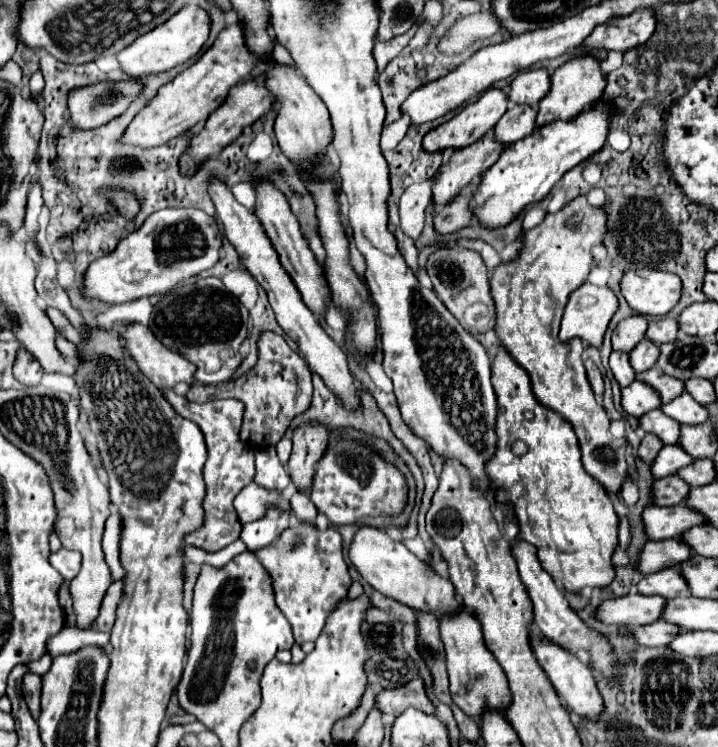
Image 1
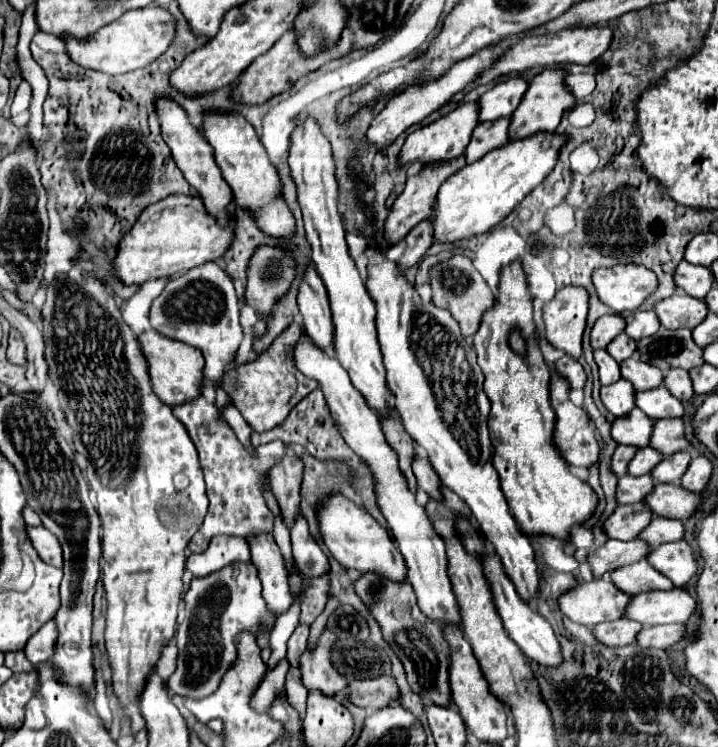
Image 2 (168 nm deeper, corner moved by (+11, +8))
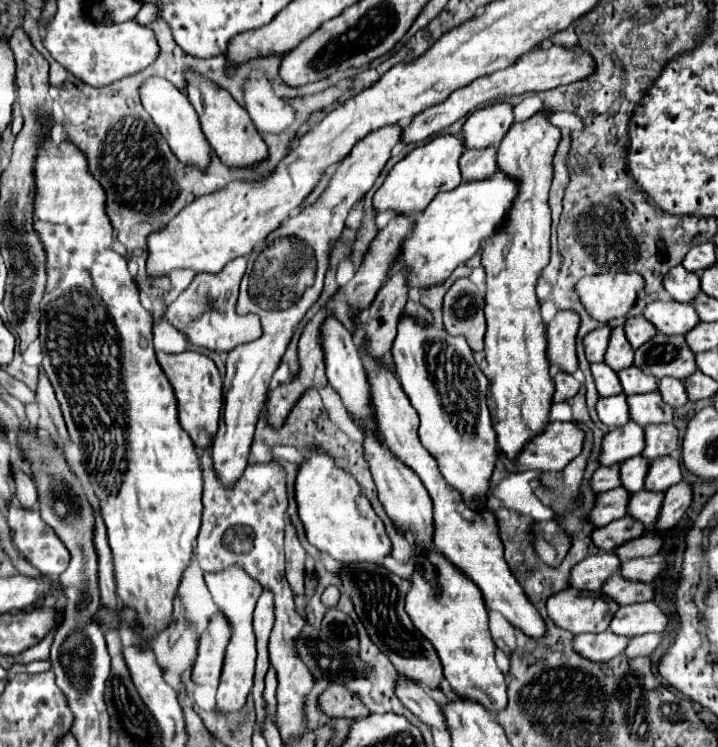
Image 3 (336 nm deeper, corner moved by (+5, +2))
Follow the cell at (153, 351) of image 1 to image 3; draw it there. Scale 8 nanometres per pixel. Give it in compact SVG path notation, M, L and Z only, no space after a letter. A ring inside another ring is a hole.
M157 352L157 360L169 378L179 406L179 422L183 430L193 440L195 448L205 450L213 444L213 438L219 430L219 414L221 414L221 376L215 362L209 356L199 352L181 352L181 354L163 354Z

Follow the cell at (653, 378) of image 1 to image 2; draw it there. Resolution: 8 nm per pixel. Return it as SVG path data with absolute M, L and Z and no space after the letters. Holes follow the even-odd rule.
M637 356L621 362L621 376L629 380L637 392L645 392L663 384L663 372L651 364L645 364L643 360L637 360Z

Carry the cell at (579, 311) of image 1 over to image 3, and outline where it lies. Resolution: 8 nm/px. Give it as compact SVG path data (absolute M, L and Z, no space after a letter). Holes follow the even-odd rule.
M571 310L557 312L557 316L547 326L549 364L557 364L567 374L573 374L577 370L577 356L575 356L577 330L579 330L579 316Z

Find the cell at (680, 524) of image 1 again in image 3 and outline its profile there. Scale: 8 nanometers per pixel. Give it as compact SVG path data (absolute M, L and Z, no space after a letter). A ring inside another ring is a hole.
M623 516L623 518L619 518L619 520L615 520L615 522L609 522L609 524L603 526L603 528L595 528L595 530L591 532L591 540L593 540L593 544L595 544L599 550L603 550L603 552L613 552L613 550L617 550L621 544L629 542L631 538L641 536L643 532L645 532L645 526L643 526L643 524L635 522L635 520L629 518L629 516Z

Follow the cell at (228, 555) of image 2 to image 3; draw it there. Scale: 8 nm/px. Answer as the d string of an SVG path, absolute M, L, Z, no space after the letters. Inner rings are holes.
M231 566L229 570L215 572L215 574L205 574L205 584L219 606L219 610L225 614L229 626L231 626L231 640L225 650L225 660L223 660L223 672L221 672L221 682L217 690L217 710L221 712L235 712L239 710L247 694L253 688L253 674L255 674L255 634L253 634L253 610L255 604L263 592L259 582L255 582L243 568Z

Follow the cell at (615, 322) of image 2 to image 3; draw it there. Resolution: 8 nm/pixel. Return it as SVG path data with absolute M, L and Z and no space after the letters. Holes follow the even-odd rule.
M601 326L601 328L589 332L589 334L583 338L585 356L587 356L589 362L603 362L603 352L605 352L605 348L607 348L609 334L611 334L611 328L609 328L609 326Z

